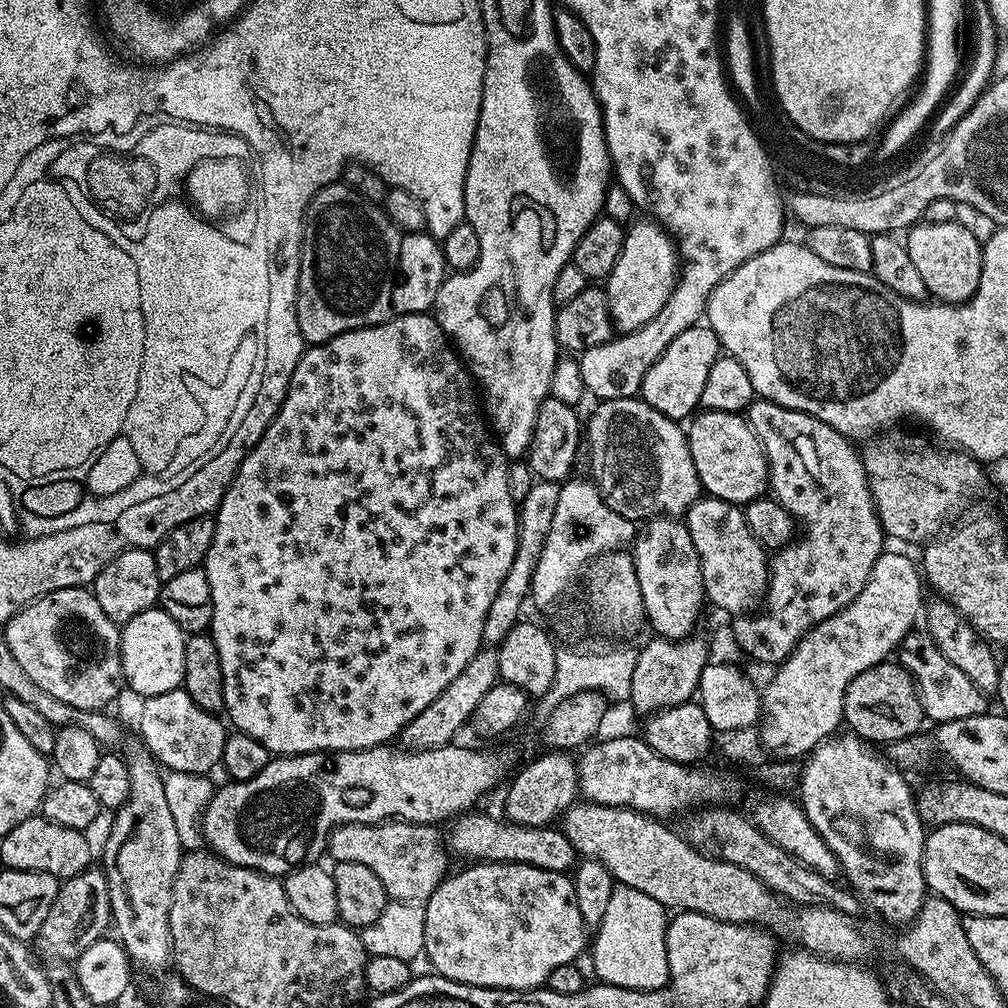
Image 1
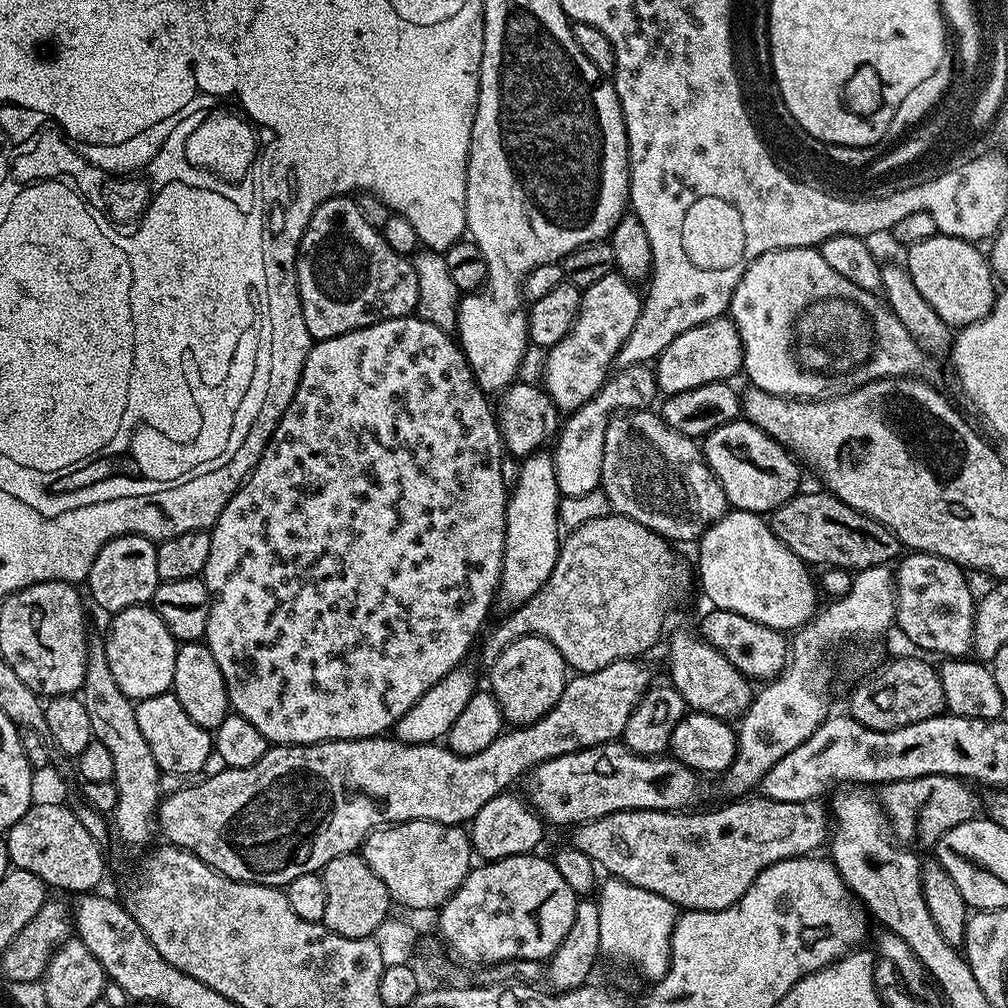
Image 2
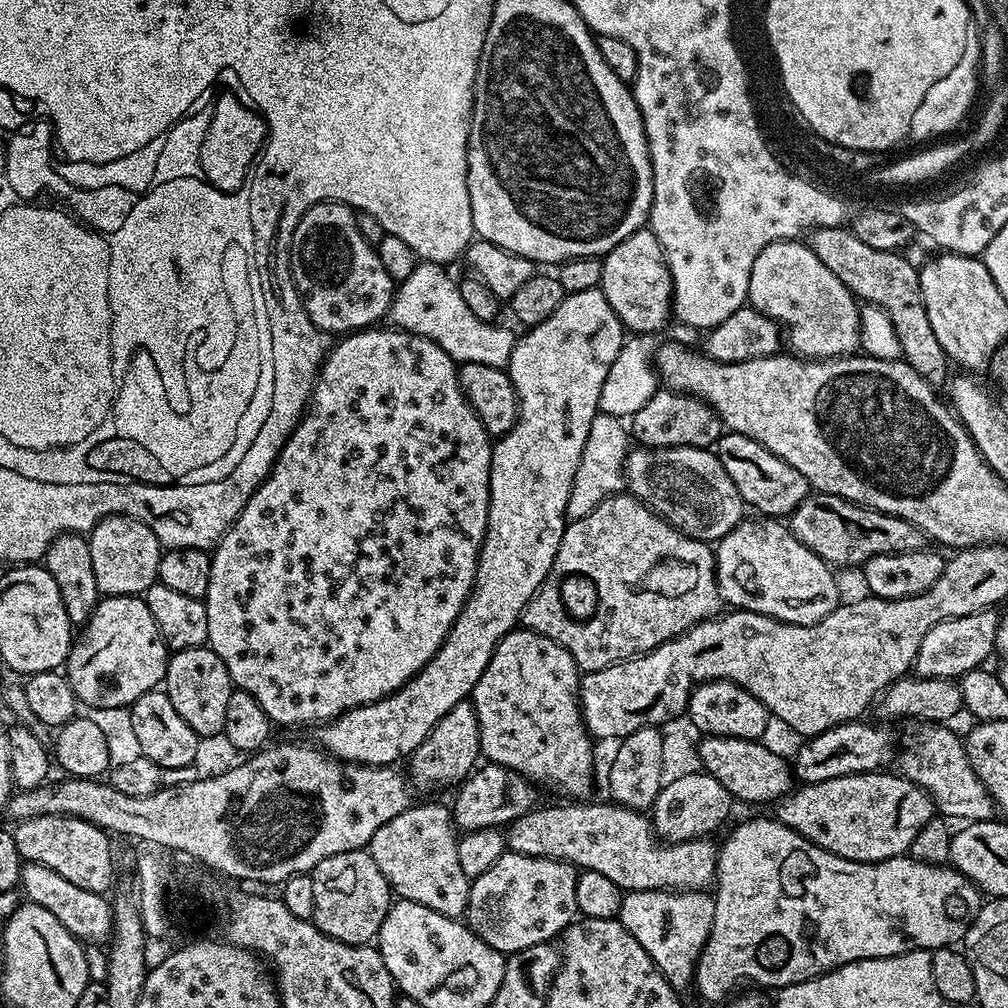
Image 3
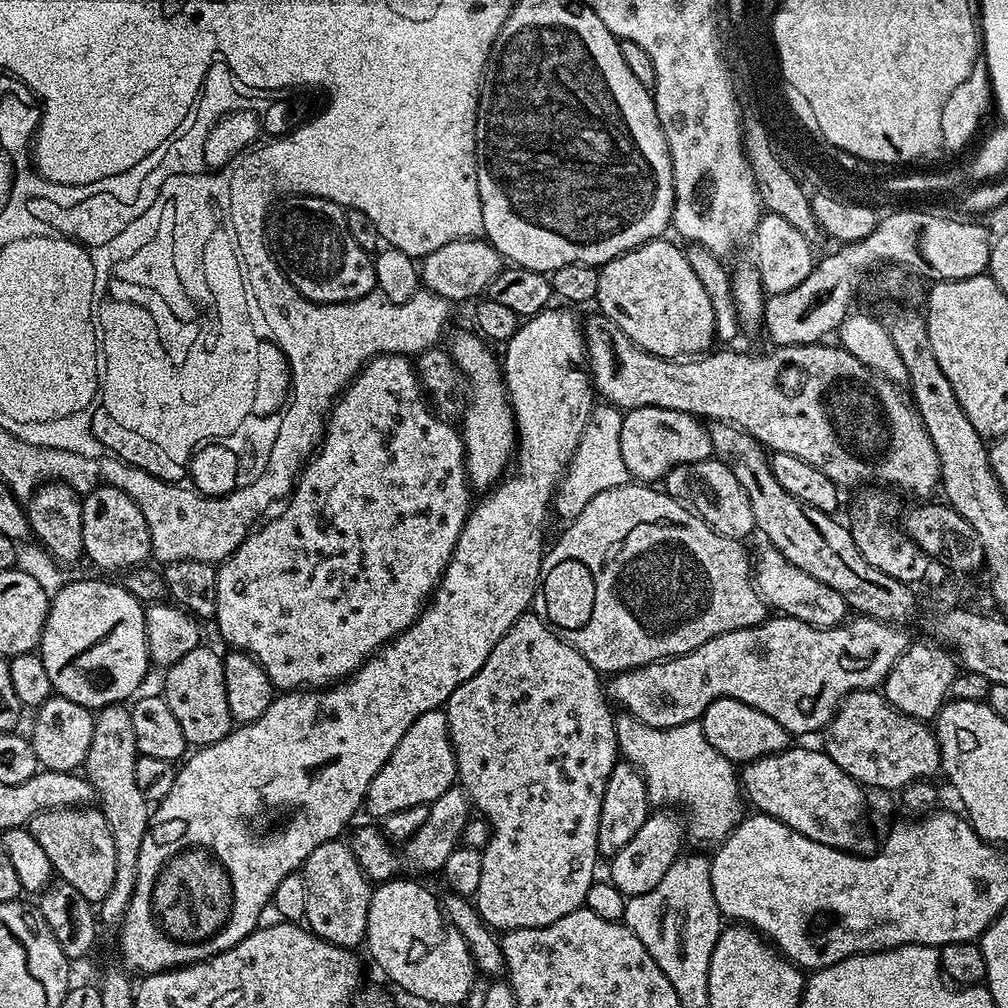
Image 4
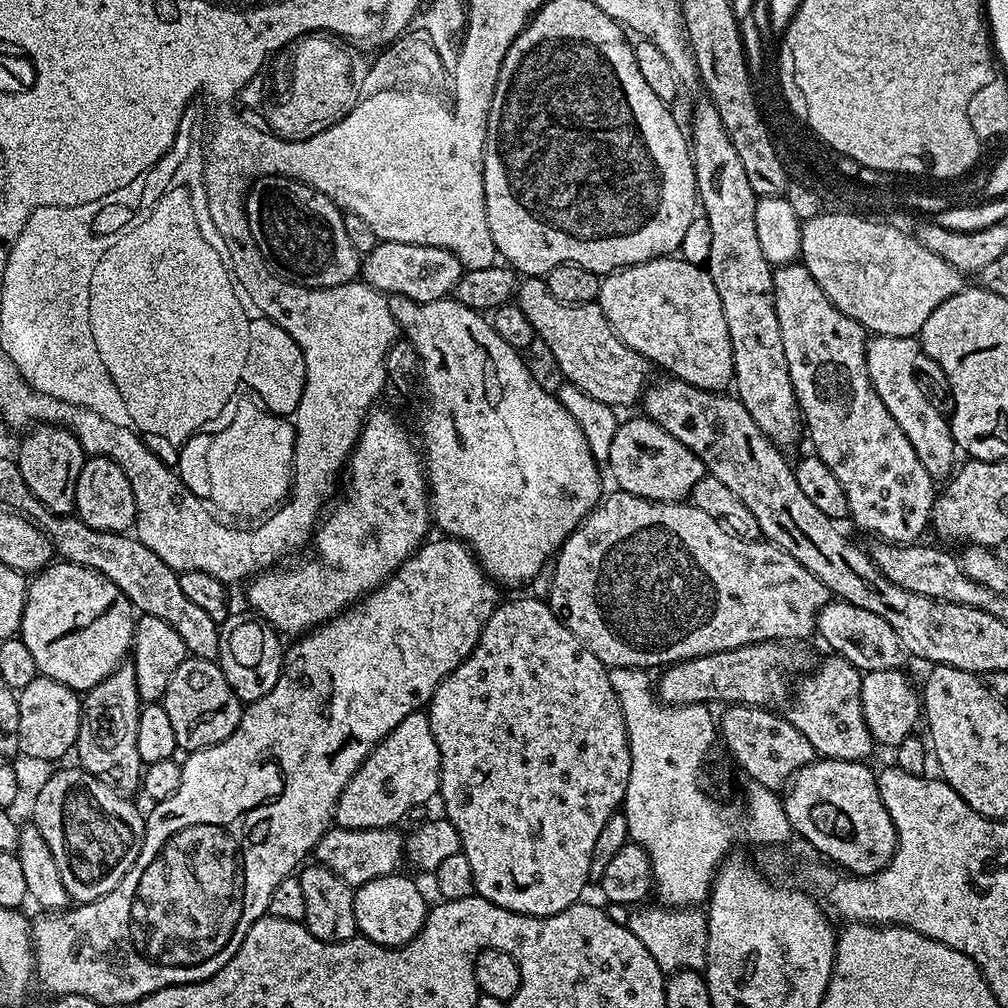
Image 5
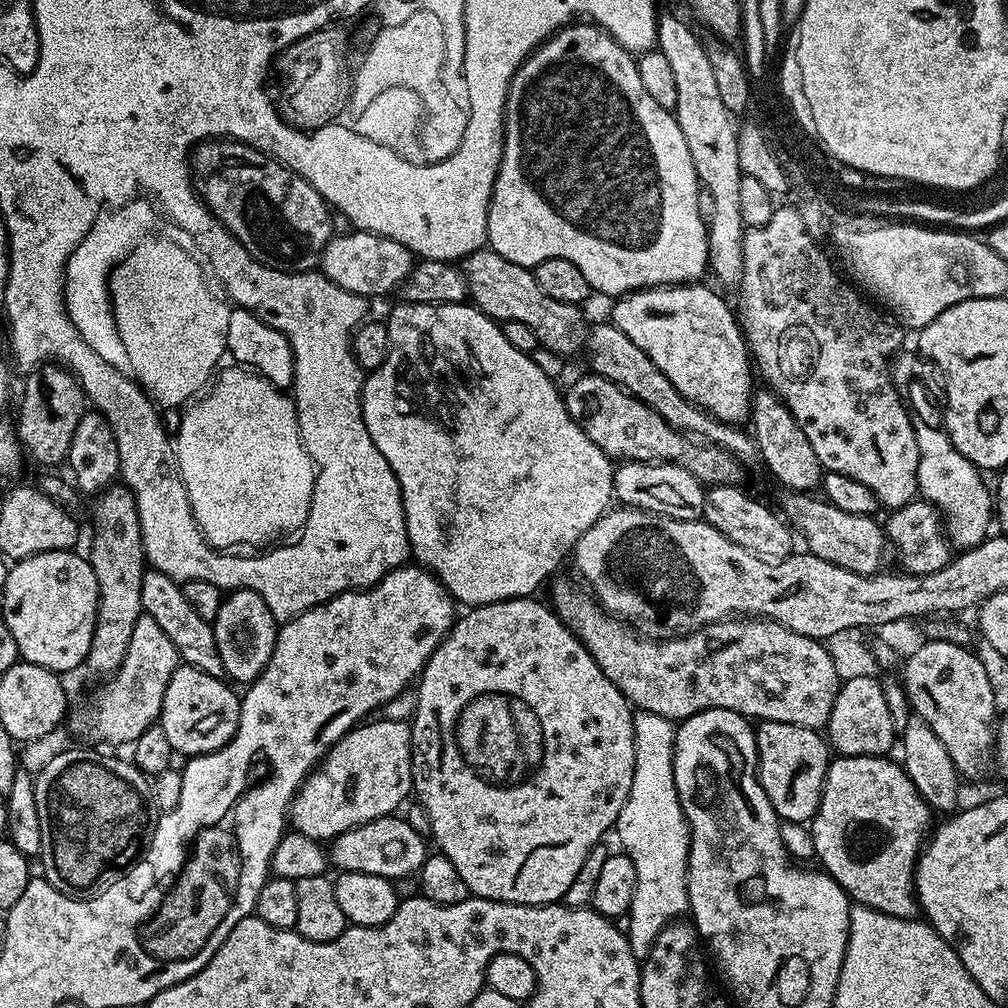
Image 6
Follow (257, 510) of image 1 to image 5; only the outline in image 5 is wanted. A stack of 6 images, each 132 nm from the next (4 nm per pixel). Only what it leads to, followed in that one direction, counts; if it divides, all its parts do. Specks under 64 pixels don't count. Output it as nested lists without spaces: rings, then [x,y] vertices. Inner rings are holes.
[[[373,407],[364,419],[364,428],[356,438],[356,449],[346,465],[348,481],[342,484],[344,497],[340,501],[337,499],[319,521],[310,544],[312,553],[289,568],[273,566],[247,581],[247,607],[285,637],[299,637],[325,620],[340,615],[357,600],[379,588],[389,576],[396,575],[429,535],[428,524],[430,528],[433,518],[425,461],[417,445],[415,448],[407,440],[408,432],[396,421],[395,414],[380,407]]]

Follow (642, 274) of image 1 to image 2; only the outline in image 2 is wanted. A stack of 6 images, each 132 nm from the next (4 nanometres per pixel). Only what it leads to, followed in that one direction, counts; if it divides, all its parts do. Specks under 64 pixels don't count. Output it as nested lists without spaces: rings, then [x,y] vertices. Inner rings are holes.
[[[613,270],[606,278],[594,282],[594,286],[583,289],[574,326],[562,342],[547,349],[544,357],[542,387],[561,413],[574,412],[595,399],[609,379],[608,367],[613,367],[626,338],[630,338],[634,326],[640,321],[642,296],[636,293],[636,288],[627,276]]]

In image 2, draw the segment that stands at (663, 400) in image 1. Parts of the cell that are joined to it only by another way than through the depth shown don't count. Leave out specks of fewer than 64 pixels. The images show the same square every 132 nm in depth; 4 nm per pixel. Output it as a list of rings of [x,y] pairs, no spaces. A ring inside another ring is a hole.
[[[727,315],[714,318],[710,322],[702,322],[702,326],[694,326],[686,330],[686,334],[678,334],[670,346],[654,361],[654,373],[657,389],[665,397],[682,394],[686,390],[694,390],[698,386],[706,386],[719,380],[728,382],[735,372],[739,373],[744,366],[742,338],[736,329],[736,323]]]

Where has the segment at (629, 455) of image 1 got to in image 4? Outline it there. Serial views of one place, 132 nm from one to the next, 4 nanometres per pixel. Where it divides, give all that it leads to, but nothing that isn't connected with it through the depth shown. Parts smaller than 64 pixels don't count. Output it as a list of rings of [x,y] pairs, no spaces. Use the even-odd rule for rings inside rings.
[[[719,458],[674,466],[674,470],[664,475],[662,488],[678,503],[685,504],[691,512],[701,516],[710,527],[726,538],[743,541],[744,536],[756,532],[754,510],[750,510],[750,498],[746,498],[742,482],[734,478],[734,470],[730,470],[730,466]]]

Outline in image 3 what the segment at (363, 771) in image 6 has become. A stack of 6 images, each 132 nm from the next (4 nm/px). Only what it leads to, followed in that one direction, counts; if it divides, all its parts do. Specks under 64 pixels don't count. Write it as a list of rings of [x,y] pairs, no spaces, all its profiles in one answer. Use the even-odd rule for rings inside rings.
[[[466,699],[458,702],[458,706],[454,706],[454,710],[450,710],[450,714],[442,717],[434,726],[434,730],[430,730],[426,738],[422,738],[422,746],[418,746],[418,750],[414,750],[407,761],[409,764],[406,772],[411,783],[415,787],[417,784],[424,792],[430,791],[431,788],[451,789],[472,775],[480,759],[478,716],[471,699]]]

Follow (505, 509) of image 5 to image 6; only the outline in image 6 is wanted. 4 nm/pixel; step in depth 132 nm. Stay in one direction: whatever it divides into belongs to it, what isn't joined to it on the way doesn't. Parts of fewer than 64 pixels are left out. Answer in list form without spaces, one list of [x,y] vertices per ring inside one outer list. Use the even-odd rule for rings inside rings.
[[[471,303],[463,304],[410,304],[400,305],[386,317],[388,325],[388,357],[383,366],[374,370],[370,378],[365,379],[364,389],[360,395],[362,414],[366,422],[366,430],[370,430],[370,438],[374,446],[390,462],[390,470],[398,478],[398,486],[404,503],[404,517],[408,531],[408,543],[411,555],[416,556],[415,563],[423,566],[439,580],[453,601],[460,606],[479,606],[481,604],[497,604],[499,600],[519,600],[531,597],[540,588],[544,579],[553,575],[552,571],[564,560],[564,555],[575,549],[577,542],[598,522],[605,512],[609,511],[614,500],[612,491],[612,473],[614,464],[610,457],[570,418],[564,405],[561,389],[552,385],[552,380],[532,361],[533,357],[522,350],[514,350],[510,342],[506,342],[503,327],[492,326],[488,332],[489,317]],[[445,364],[448,368],[460,368],[460,377],[448,372],[444,380],[436,371]],[[496,388],[496,408],[472,408],[483,396],[488,396]]]

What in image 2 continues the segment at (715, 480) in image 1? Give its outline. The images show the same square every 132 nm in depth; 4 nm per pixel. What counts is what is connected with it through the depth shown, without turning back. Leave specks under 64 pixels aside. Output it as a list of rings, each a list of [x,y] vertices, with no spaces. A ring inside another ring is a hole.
[[[741,418],[732,420],[726,426],[718,426],[718,430],[714,430],[708,436],[703,437],[702,451],[704,460],[710,466],[712,473],[718,478],[729,505],[733,509],[742,512],[771,514],[775,512],[778,506],[782,506],[801,491],[801,465],[798,463],[797,457],[789,452],[784,445],[777,442],[774,437],[765,434],[761,428],[754,426],[749,420]]]

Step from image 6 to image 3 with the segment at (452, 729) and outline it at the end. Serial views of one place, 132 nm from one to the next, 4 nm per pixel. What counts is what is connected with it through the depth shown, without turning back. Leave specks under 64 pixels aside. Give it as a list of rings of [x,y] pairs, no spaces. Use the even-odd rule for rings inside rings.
[[[513,630],[507,632],[504,637],[500,639],[499,644],[497,644],[494,654],[486,666],[486,670],[482,670],[482,678],[478,678],[478,682],[474,686],[470,697],[478,716],[481,757],[489,764],[506,766],[510,770],[522,774],[527,780],[532,781],[532,783],[537,786],[543,786],[543,784],[545,784],[546,787],[553,788],[554,791],[561,792],[562,795],[568,796],[564,798],[587,797],[584,795],[592,788],[592,744],[594,745],[594,740],[593,737],[589,736],[588,729],[584,727],[584,717],[580,706],[581,675],[582,673],[580,669],[576,667],[572,655],[558,642],[554,642],[550,638],[546,638],[537,632],[529,632],[527,630]],[[505,850],[502,858],[486,870],[486,874],[475,877],[468,890],[468,911],[466,924],[482,941],[494,950],[505,954],[521,952],[530,946],[538,946],[555,941],[569,924],[577,919],[576,878],[578,872],[573,865],[564,860],[553,860],[546,857],[528,857],[526,854]]]

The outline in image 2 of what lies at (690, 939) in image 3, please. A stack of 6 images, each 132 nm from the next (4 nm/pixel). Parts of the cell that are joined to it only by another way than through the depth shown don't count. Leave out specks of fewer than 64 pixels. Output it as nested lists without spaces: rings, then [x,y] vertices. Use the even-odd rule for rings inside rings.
[[[608,878],[605,881],[599,885],[600,896],[596,900],[601,953],[612,960],[633,964],[648,982],[661,980],[672,957],[672,931],[678,915],[676,905],[662,898],[662,894],[642,890],[625,880]]]

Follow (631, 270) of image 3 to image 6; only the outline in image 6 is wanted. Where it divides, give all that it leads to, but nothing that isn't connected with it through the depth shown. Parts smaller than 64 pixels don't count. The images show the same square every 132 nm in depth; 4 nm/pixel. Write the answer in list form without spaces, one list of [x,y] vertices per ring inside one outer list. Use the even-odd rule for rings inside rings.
[[[704,282],[640,288],[627,296],[619,297],[613,304],[616,305],[612,308],[611,323],[666,374],[678,394],[723,424],[740,426],[749,419],[750,396],[749,393],[740,392],[740,388],[748,388],[752,384],[754,364],[750,359],[750,348],[738,323],[737,313],[728,309],[727,302],[714,289],[707,288]]]

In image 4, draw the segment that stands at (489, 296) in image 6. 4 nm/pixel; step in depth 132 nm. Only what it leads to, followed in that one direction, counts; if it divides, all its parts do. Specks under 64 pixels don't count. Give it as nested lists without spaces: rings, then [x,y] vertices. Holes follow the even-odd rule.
[[[603,314],[595,315],[586,320],[586,363],[595,391],[599,395],[601,392],[604,395],[601,397],[607,403],[615,404],[621,410],[665,408],[666,410],[685,412],[691,416],[703,418],[708,422],[732,424],[746,434],[753,436],[759,444],[764,445],[765,449],[772,452],[781,452],[782,454],[794,454],[798,458],[802,458],[802,462],[810,462],[810,466],[822,470],[822,474],[826,474],[826,478],[830,478],[844,490],[848,490],[848,488],[856,490],[861,486],[887,486],[889,489],[899,490],[901,493],[909,492],[912,496],[920,496],[916,498],[928,498],[931,497],[928,495],[935,488],[937,491],[941,487],[938,450],[934,448],[934,442],[930,438],[920,413],[916,411],[911,399],[905,393],[904,396],[900,393],[901,385],[897,381],[887,380],[880,372],[870,370],[870,366],[862,366],[862,362],[858,362],[858,358],[854,358],[854,354],[850,354],[835,343],[786,344],[773,347],[771,349],[773,352],[768,352],[765,356],[751,356],[748,352],[716,352],[717,350],[712,350],[695,358],[669,358],[667,356],[655,356],[646,350],[642,350],[630,338],[626,338],[626,334],[622,334],[622,330],[618,330],[618,326],[614,326],[614,322],[610,322],[607,316]]]

